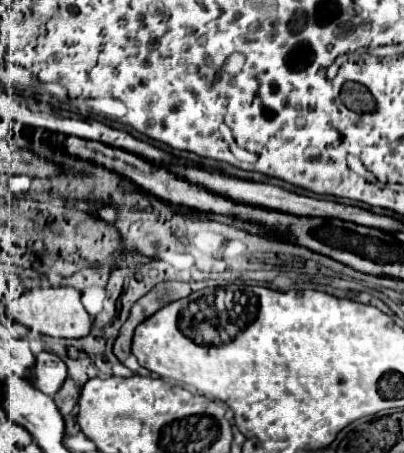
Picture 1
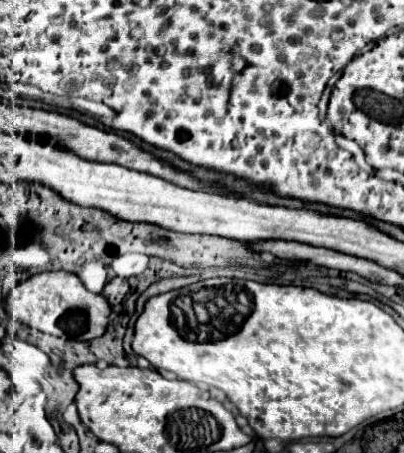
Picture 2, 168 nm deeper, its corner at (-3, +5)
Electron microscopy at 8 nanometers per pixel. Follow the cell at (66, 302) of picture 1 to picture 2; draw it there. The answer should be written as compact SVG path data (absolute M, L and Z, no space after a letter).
M43 271L21 281L5 301L7 313L23 325L47 335L73 341L91 341L105 333L111 307L103 295L95 295L85 289L75 273L67 271Z

